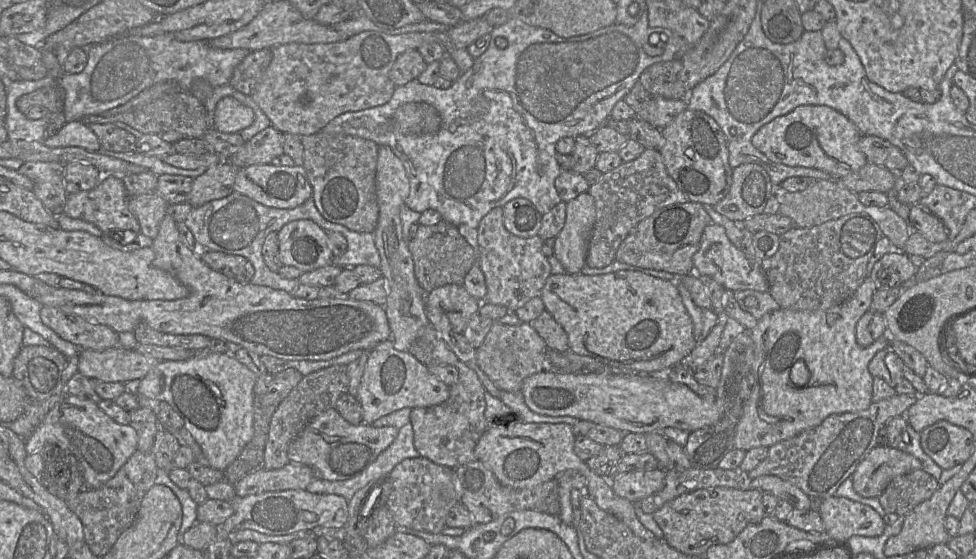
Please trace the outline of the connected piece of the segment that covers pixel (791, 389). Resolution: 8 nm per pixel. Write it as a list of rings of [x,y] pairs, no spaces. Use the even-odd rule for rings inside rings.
[[[867,276],[854,294],[837,306],[821,311],[779,308],[764,314],[758,320],[750,331],[755,346],[752,365],[754,384],[749,398],[743,402],[743,413],[736,425],[736,449],[748,451],[761,446],[770,447],[820,425],[832,414],[858,412],[869,408],[872,403],[873,376],[868,365],[877,352],[890,345],[887,332],[865,348],[856,341],[857,322],[870,309],[875,290],[874,282]],[[798,360],[803,360],[810,372],[810,379],[803,386],[792,381],[790,376],[791,369]]]

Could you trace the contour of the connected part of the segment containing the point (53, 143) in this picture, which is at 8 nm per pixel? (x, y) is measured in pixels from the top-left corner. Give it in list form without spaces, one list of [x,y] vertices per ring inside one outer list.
[[[84,121],[67,122],[60,131],[43,142],[49,147],[80,147],[90,152],[100,152],[101,143]]]

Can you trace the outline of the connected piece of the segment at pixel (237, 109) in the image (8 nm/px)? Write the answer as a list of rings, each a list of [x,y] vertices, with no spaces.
[[[228,96],[217,105],[213,127],[222,133],[239,133],[252,125],[254,120],[255,114],[251,108]]]

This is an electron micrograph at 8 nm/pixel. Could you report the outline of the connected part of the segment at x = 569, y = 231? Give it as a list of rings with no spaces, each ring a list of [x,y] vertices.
[[[588,192],[566,203],[565,223],[555,238],[553,251],[568,274],[579,274],[586,265],[588,242],[595,217],[594,199]]]

